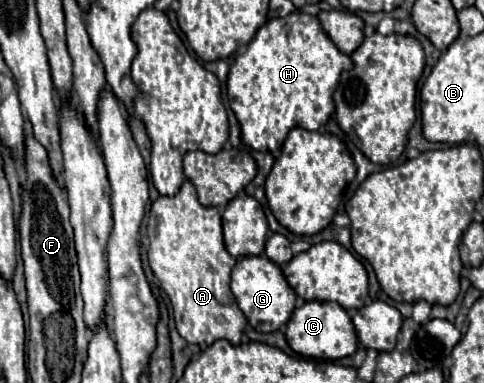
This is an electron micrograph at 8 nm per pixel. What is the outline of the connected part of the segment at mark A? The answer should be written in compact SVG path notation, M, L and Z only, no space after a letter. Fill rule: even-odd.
M186 180L176 196L160 196L148 216L148 264L158 278L162 290L168 294L174 310L174 322L178 334L188 344L212 344L220 338L226 338L230 344L240 344L242 330L246 326L246 318L242 310L238 308L232 292L230 292L230 272L236 264L236 258L232 258L224 248L222 238L222 218L216 208L206 208L198 202L196 188Z

